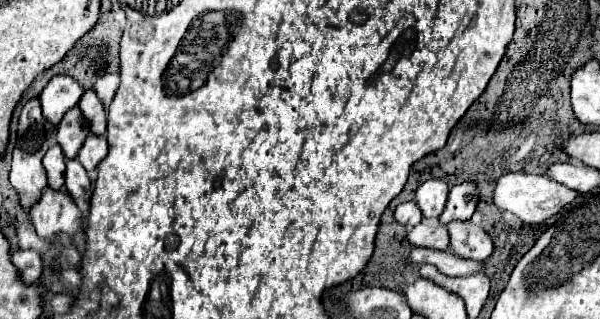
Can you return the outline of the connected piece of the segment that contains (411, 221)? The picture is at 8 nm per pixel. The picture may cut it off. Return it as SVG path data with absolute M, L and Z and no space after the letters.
M403 202L395 210L395 220L407 228L413 228L423 220L423 214L415 202Z

